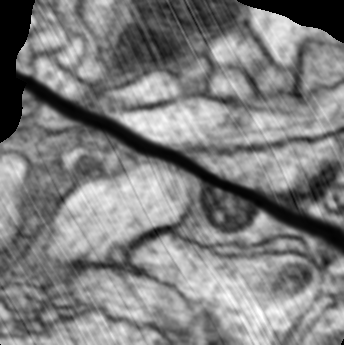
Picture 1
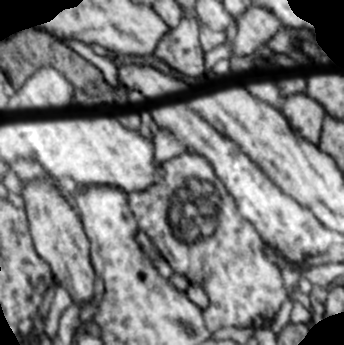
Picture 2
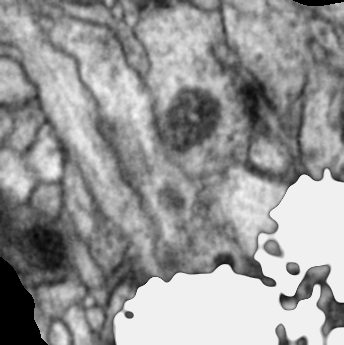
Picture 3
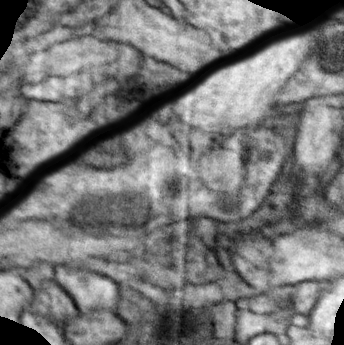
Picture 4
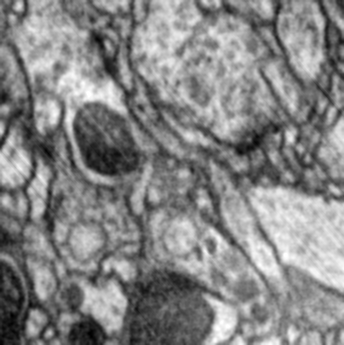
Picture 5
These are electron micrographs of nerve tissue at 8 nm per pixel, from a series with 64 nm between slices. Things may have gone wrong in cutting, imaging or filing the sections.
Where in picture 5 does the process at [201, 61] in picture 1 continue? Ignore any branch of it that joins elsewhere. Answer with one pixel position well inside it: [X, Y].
[14, 205]

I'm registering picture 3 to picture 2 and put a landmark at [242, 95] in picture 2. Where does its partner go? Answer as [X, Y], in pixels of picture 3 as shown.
[101, 200]

